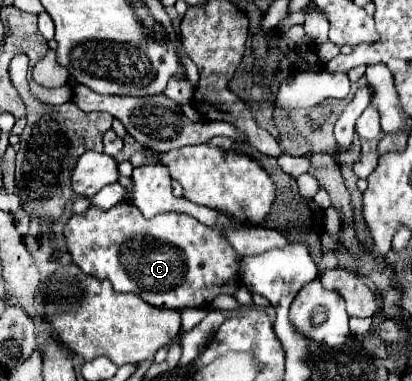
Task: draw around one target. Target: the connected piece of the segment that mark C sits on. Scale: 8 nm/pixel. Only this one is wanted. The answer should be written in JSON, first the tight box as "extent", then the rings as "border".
{"extent":[63,201,241,311],"border":[[[121,201],[107,211],[89,207],[85,213],[73,215],[65,223],[63,235],[67,241],[67,251],[71,253],[73,261],[83,269],[83,273],[93,275],[97,279],[109,279],[115,291],[135,293],[143,301],[159,309],[181,311],[187,307],[211,307],[217,295],[235,295],[241,285],[239,263],[229,241],[221,235],[219,229],[207,227],[185,213],[159,213],[147,219],[139,213],[139,209],[135,209],[135,205],[131,205],[129,201]]]}

